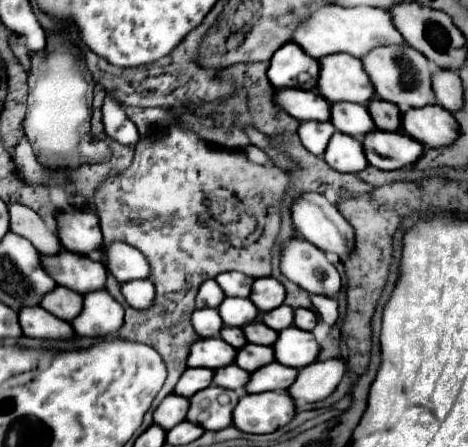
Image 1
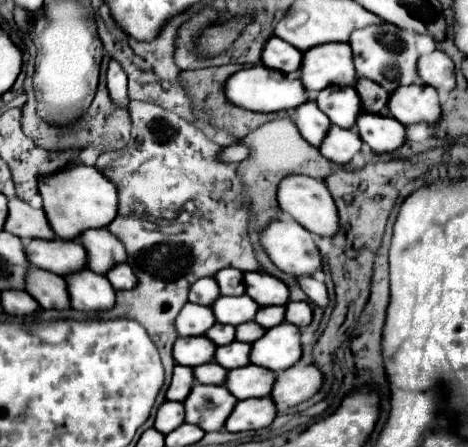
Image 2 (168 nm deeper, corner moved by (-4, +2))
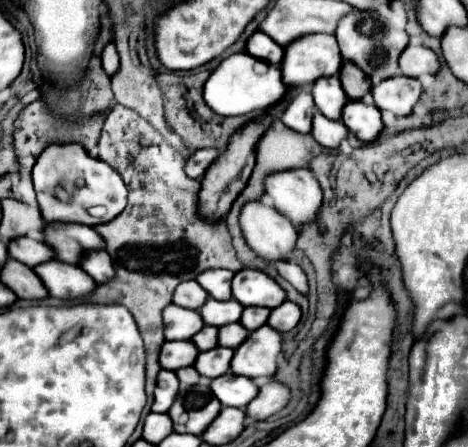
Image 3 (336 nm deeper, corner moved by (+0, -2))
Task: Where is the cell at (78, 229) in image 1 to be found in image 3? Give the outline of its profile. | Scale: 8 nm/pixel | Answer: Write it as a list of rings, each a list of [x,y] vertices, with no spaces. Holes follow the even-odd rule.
[[[75,143],[47,147],[33,167],[33,185],[41,215],[47,223],[81,223],[75,219],[87,219],[87,225],[95,227],[117,217],[127,205],[127,187],[119,173],[107,163],[89,157],[87,151]],[[57,187],[63,187],[71,201],[57,199]]]

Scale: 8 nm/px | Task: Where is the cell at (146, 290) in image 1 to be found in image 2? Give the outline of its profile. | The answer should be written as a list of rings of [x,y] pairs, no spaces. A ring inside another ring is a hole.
[[[119,263],[113,269],[107,271],[105,275],[109,283],[115,289],[133,289],[135,287],[135,273],[131,273],[131,267],[127,263]]]

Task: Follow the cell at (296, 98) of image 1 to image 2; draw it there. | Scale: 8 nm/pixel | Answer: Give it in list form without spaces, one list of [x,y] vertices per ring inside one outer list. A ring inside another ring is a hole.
[[[265,65],[245,67],[245,69],[233,73],[225,81],[223,93],[231,105],[237,105],[247,111],[261,111],[261,113],[281,111],[281,109],[289,111],[289,109],[295,109],[297,105],[301,105],[303,101],[307,101],[307,91],[303,89],[303,85],[299,81],[299,73],[287,75],[287,73],[281,73],[275,69],[267,69]]]

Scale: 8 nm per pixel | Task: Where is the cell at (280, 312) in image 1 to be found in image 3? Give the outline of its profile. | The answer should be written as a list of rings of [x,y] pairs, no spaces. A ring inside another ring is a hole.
[[[245,307],[243,317],[241,317],[241,325],[245,329],[249,329],[249,331],[255,331],[261,325],[267,323],[267,317],[269,317],[269,309],[263,309],[263,307]]]

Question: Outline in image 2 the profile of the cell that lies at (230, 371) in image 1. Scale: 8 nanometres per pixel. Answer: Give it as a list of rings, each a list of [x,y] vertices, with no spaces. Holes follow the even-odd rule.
[[[203,363],[193,367],[193,377],[199,383],[207,383],[207,385],[223,385],[223,377],[227,375],[227,369],[223,369],[221,365],[215,363]]]

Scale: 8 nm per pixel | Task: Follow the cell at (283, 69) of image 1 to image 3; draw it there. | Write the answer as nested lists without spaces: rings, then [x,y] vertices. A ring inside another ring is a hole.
[[[257,31],[249,37],[247,53],[261,61],[271,63],[271,65],[281,65],[281,61],[283,61],[283,47],[279,47],[271,37],[267,37],[261,31]]]

